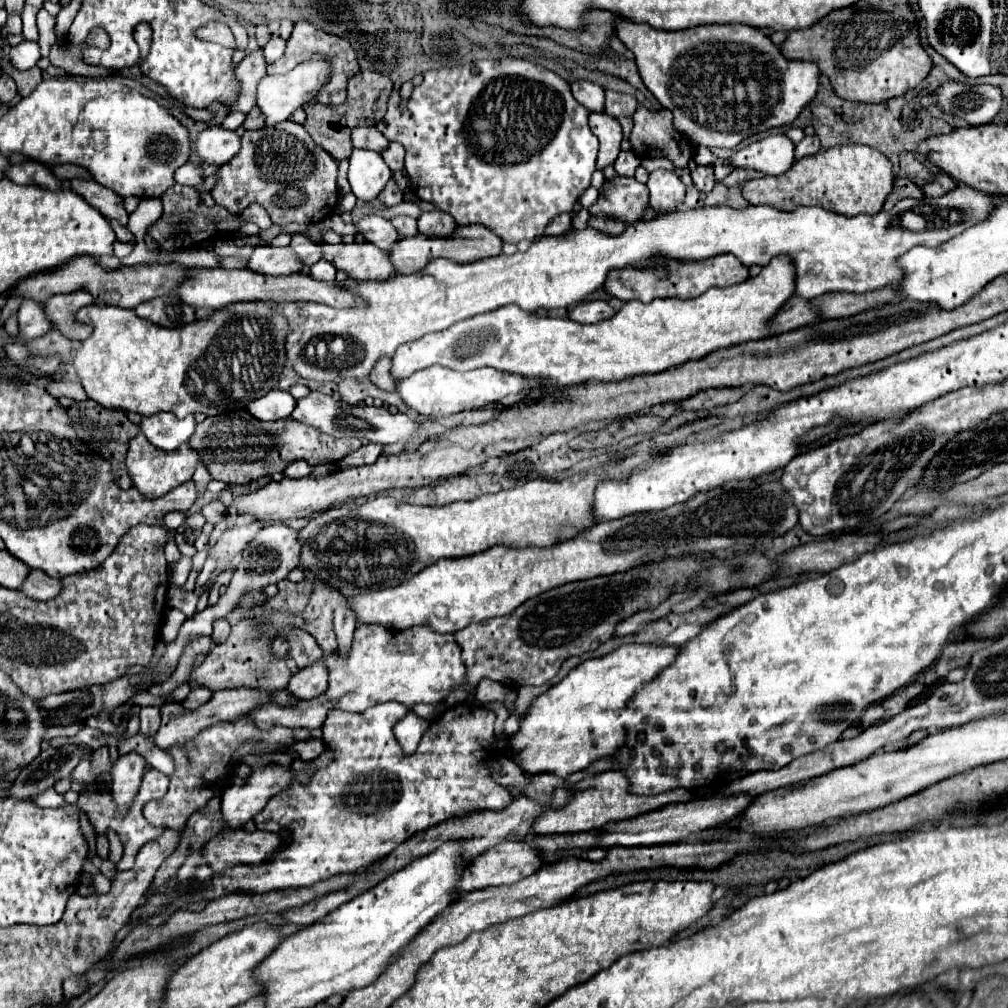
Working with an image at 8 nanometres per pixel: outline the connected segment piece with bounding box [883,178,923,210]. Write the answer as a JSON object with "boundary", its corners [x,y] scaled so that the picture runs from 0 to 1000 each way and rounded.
{"boundary":[[[888,177],[888,181],[886,181],[886,190],[882,192],[882,196],[880,196],[880,200],[878,200],[878,208],[884,208],[884,204],[886,202],[890,202],[892,198],[896,198],[896,196],[916,196],[916,190],[914,190],[914,187],[908,183],[908,181],[904,181],[902,177]]]}

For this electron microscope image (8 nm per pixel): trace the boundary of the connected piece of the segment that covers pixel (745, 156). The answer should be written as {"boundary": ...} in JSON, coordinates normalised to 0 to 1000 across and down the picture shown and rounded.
{"boundary":[[[767,133],[731,149],[723,159],[729,167],[747,167],[761,175],[773,175],[787,165],[789,143],[779,133]]]}

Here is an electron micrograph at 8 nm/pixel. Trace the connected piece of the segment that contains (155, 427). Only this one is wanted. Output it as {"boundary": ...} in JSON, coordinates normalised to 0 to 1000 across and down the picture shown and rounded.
{"boundary":[[[158,409],[148,415],[142,415],[138,421],[142,433],[158,446],[174,446],[188,437],[193,429],[193,415],[184,413],[176,415],[170,409]]]}

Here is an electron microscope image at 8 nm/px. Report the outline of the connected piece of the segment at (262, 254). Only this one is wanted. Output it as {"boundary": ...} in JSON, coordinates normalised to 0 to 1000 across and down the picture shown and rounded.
{"boundary":[[[255,244],[251,248],[251,254],[247,258],[247,266],[251,270],[267,272],[267,274],[279,274],[279,272],[291,272],[299,268],[297,256],[289,252],[285,246],[271,246],[271,244]]]}

